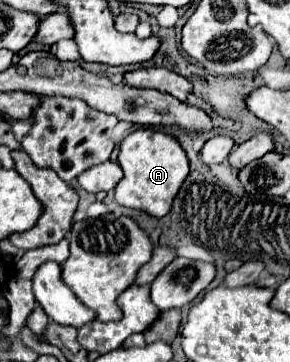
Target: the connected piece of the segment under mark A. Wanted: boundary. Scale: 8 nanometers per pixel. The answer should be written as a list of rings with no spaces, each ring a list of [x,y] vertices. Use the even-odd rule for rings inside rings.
[[[150,128],[134,130],[120,144],[118,164],[124,170],[124,178],[116,186],[116,202],[126,208],[142,210],[150,216],[162,218],[170,212],[184,178],[188,176],[188,158],[182,146],[168,134]]]

